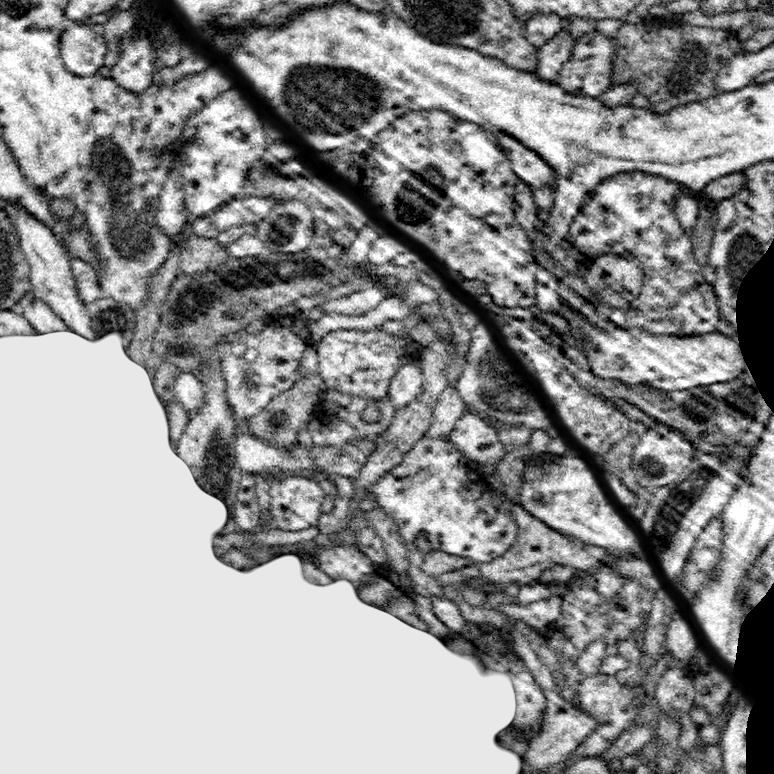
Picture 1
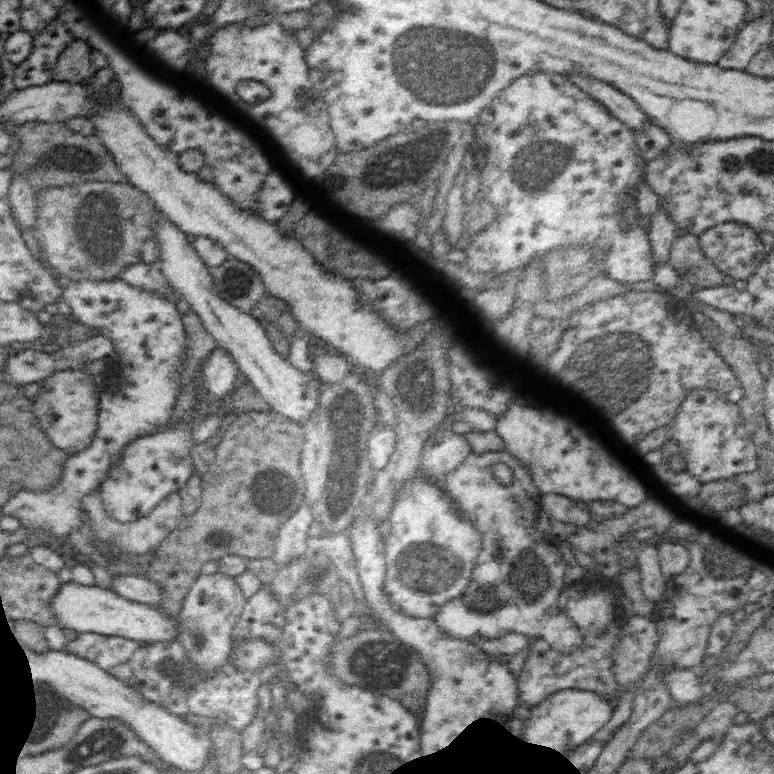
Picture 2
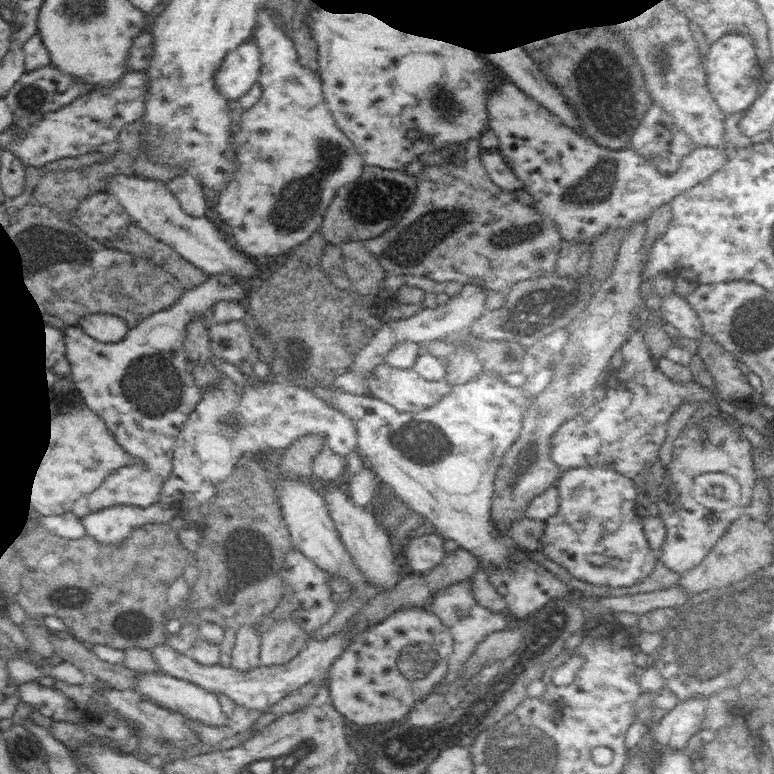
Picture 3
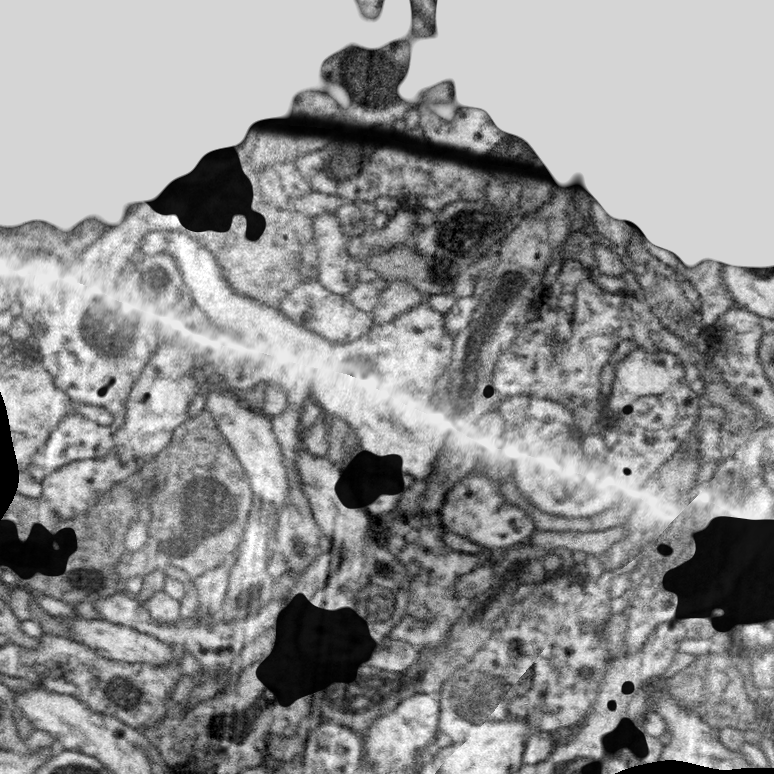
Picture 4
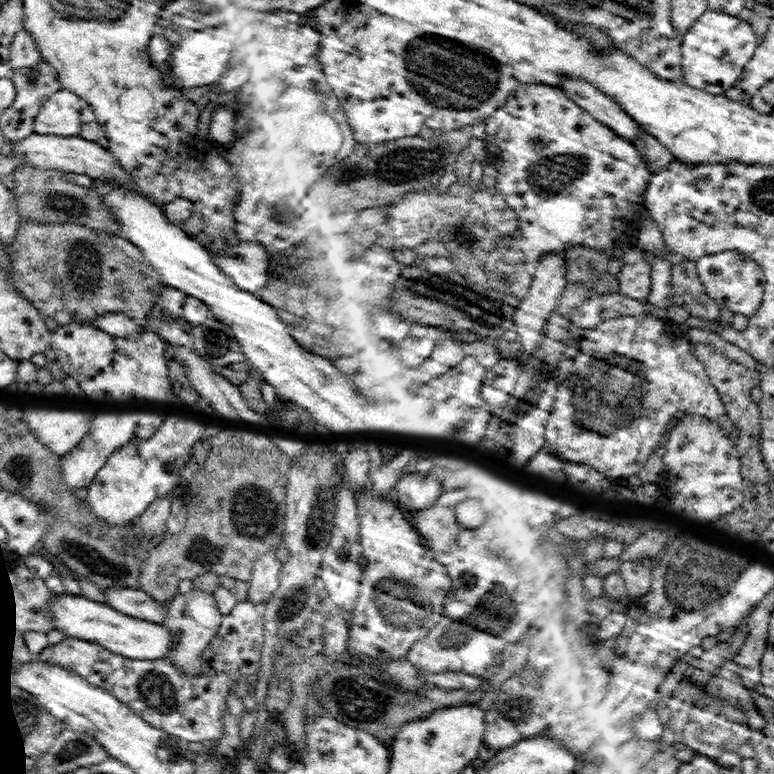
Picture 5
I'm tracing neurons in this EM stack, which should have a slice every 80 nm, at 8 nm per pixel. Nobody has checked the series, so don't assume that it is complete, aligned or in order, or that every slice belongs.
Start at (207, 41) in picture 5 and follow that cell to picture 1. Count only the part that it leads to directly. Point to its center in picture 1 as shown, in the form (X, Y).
(84, 47)

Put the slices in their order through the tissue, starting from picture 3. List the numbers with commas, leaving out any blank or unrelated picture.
3, 4, 5, 2, 1

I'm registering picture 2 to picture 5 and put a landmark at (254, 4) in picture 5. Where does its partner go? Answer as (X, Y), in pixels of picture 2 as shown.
(237, 10)

